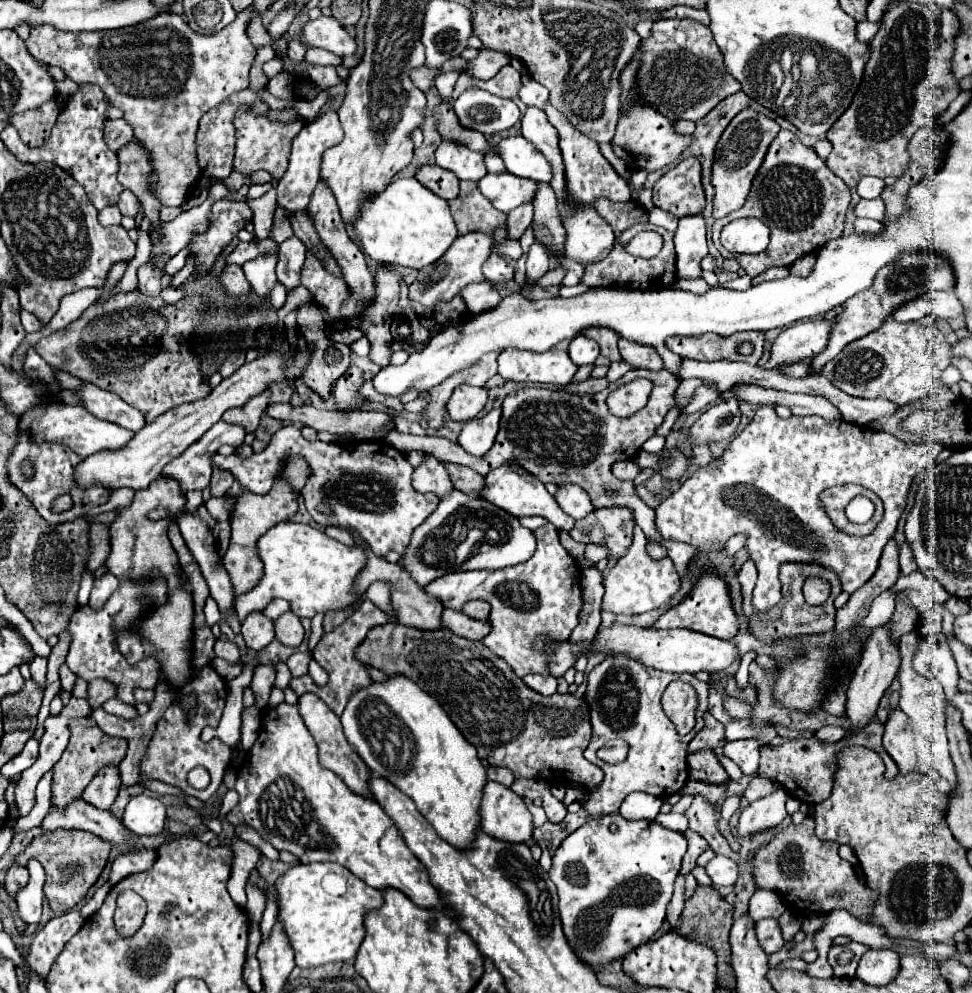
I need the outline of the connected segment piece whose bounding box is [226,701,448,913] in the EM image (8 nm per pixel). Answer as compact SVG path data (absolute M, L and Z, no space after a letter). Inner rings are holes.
M284 701L264 709L258 749L252 745L248 751L242 773L238 773L236 791L240 801L226 815L228 823L256 829L278 851L298 855L300 863L336 861L374 889L394 887L410 895L420 907L448 913L436 889L430 885L424 867L402 843L402 837L382 807L374 799L364 799L350 791L338 775L320 767L316 743L296 705ZM268 721L274 721L272 731L264 731Z

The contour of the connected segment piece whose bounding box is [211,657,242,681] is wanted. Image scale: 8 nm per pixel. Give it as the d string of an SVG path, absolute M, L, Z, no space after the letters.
M215 657L211 665L216 669L216 673L220 673L224 679L234 679L234 677L238 677L240 673L242 673L242 667L238 667L238 665L232 665L224 661L223 659Z

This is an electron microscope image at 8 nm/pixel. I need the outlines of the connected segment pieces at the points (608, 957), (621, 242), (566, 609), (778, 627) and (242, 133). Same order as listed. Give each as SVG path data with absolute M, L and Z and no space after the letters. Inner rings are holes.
M620 813L590 819L560 843L552 857L550 879L558 889L564 935L582 963L588 963L594 971L606 967L634 951L638 945L648 943L660 931L684 853L686 837L682 833L654 821L628 821ZM612 823L618 827L616 833L610 833L608 829Z
M636 223L634 227L628 227L626 231L620 233L620 237L614 241L614 247L612 247L612 251L608 253L606 259L586 265L580 283L586 285L586 287L626 287L626 289L662 289L662 287L672 287L676 283L676 253L674 253L672 237L674 237L674 233L664 229L664 227L656 227L652 223ZM640 231L656 231L656 233L660 233L664 237L666 245L658 253L658 257L642 259L642 257L630 255L624 249L626 243Z
M544 525L534 531L538 547L536 553L520 565L504 567L496 571L464 571L450 573L434 583L428 583L424 591L436 599L444 607L462 609L464 603L482 599L490 603L490 625L492 631L482 639L486 647L490 647L496 655L500 655L518 677L540 673L550 675L550 647L538 649L534 641L538 637L550 637L554 643L562 643L568 639L574 627L578 625L582 611L582 589L578 581L578 563L576 559L562 547L558 539L558 529L554 525Z
M746 561L740 571L738 571L738 581L742 587L742 609L748 621L748 631L752 635L756 635L762 643L776 643L780 639L792 639L792 637L800 637L800 635L820 635L820 633L828 633L834 627L834 615L836 615L836 607L834 607L834 599L842 593L840 589L840 579L834 571L818 567L818 565L804 565L804 563L784 563L780 567L780 581L782 581L782 601L768 613L758 613L750 607L750 595L756 583L756 567L752 561ZM808 577L822 577L830 583L830 599L822 605L808 605L804 601L802 595L802 585Z
M240 109L238 115L234 117L234 125L236 125L234 169L244 175L250 175L252 171L258 171L258 169L266 169L276 179L280 179L286 171L286 159L290 153L292 139L300 133L304 123L290 123L290 127L282 127L282 123L274 123L274 121L266 119L266 115L264 117L248 115L244 109Z

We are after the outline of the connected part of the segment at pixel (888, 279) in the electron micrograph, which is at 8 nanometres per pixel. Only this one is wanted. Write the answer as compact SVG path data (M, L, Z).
M904 255L902 259L898 259L898 263L882 267L882 271L878 271L874 283L868 289L856 293L844 303L842 307L844 313L840 311L840 315L836 317L836 327L830 335L828 347L816 357L812 357L812 369L820 371L820 367L824 367L830 359L834 359L848 343L868 335L870 331L876 331L888 319L890 311L894 311L894 307L898 307L900 303L916 299L918 295L930 289L950 291L952 287L954 287L954 275L950 275L950 267L946 267L942 259L934 259L934 255Z

